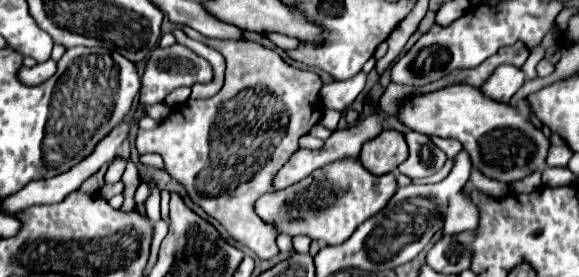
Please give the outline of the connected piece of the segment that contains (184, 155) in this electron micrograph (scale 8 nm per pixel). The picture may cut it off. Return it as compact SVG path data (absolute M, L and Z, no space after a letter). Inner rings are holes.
M188 26L182 28L182 30L186 32L186 36L190 36L190 38L194 38L194 40L198 40L198 42L202 42L202 44L206 44L206 46L218 50L218 52L226 58L226 78L224 78L224 86L222 86L222 90L220 90L216 96L212 96L212 98L208 98L208 100L188 100L186 104L176 106L174 112L172 112L172 116L166 118L166 120L162 122L162 126L158 126L158 128L154 128L154 130L140 130L138 136L136 136L136 148L138 148L140 154L146 154L146 152L158 152L158 154L162 154L166 172L168 172L172 178L176 178L176 180L188 190L190 198L192 198L206 214L210 214L212 218L216 218L216 220L228 230L228 234L230 234L236 242L248 246L258 258L268 260L268 258L272 258L274 254L278 254L278 246L276 246L278 228L276 228L272 222L264 222L264 220L256 214L254 204L256 204L256 200L258 200L260 196L264 196L264 194L268 194L268 192L276 192L276 188L274 188L274 176L276 176L278 170L288 162L288 158L298 150L298 140L300 140L300 136L308 134L310 128L316 126L316 124L320 122L320 118L322 118L320 90L322 90L324 82L322 82L322 78L320 78L316 72L304 70L304 68L296 68L296 66L288 64L278 52L274 52L274 50L270 50L270 48L266 48L266 46L262 46L262 44L258 44L258 42L250 42L250 40L214 40L214 38L202 36L200 32L196 32L196 30L188 28Z

